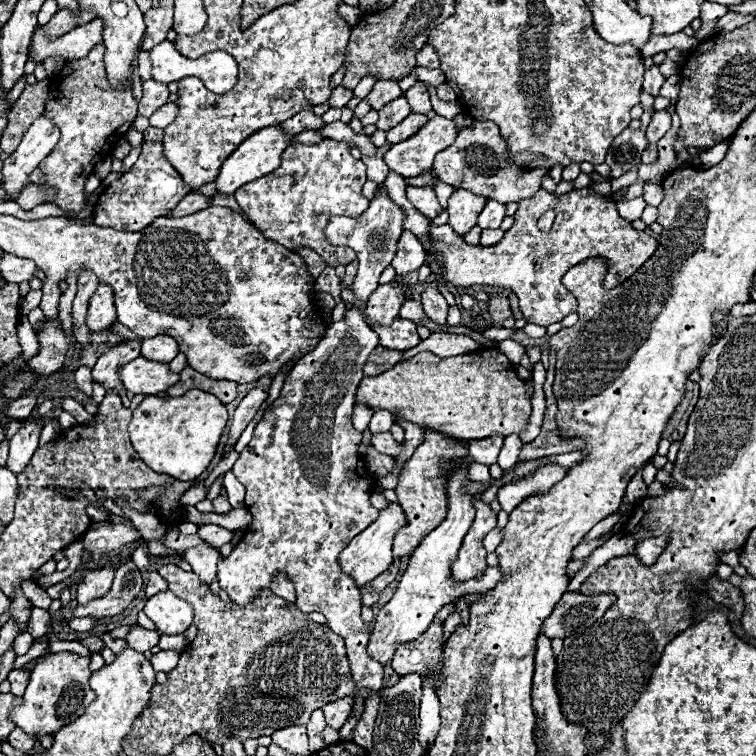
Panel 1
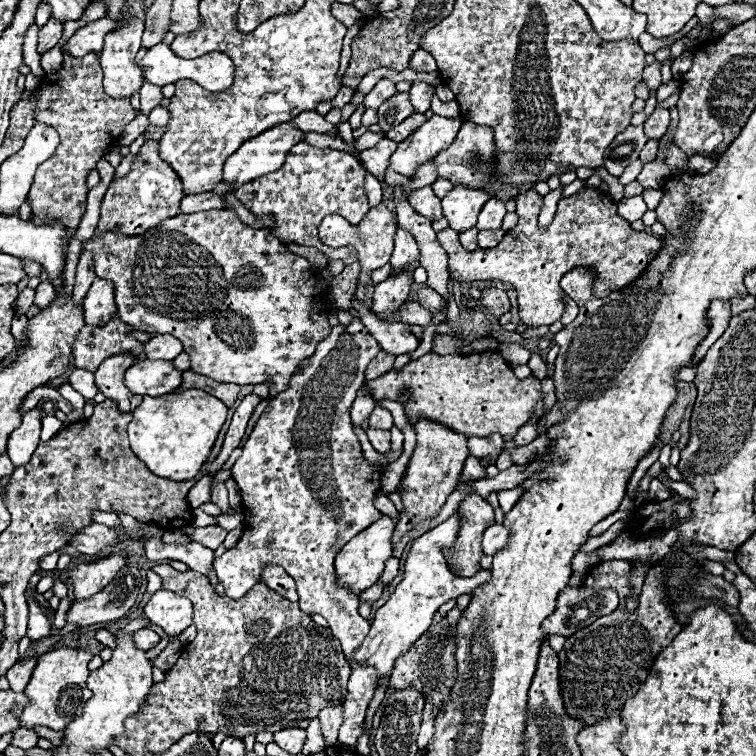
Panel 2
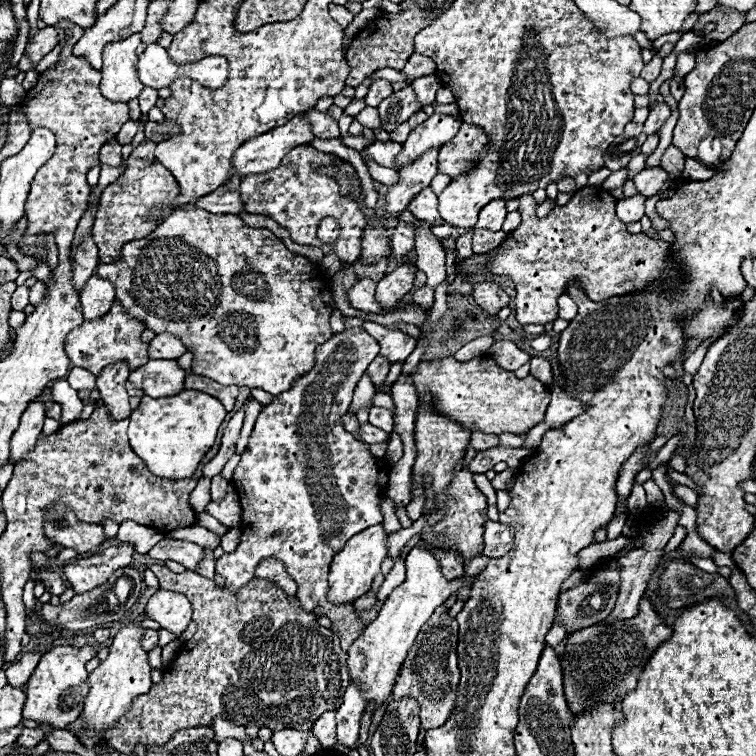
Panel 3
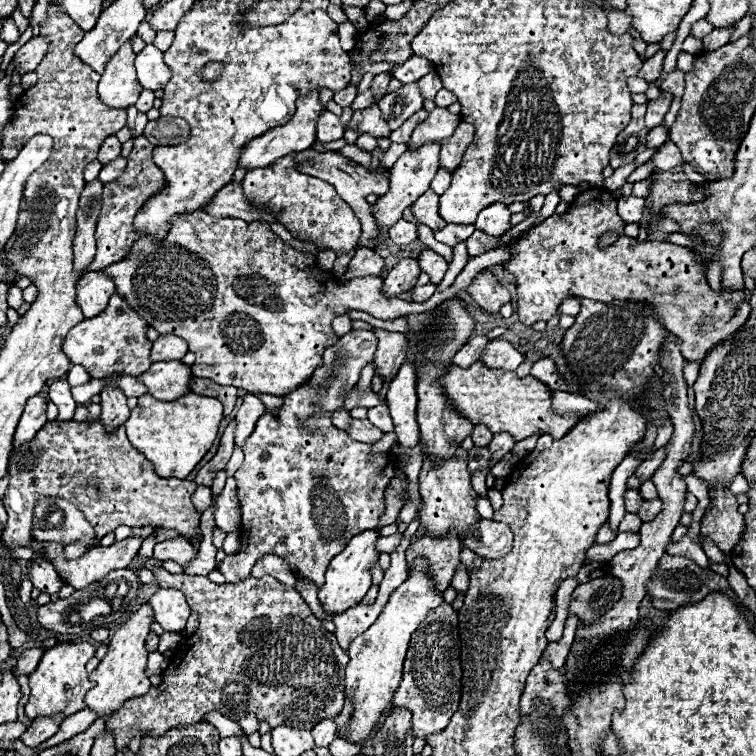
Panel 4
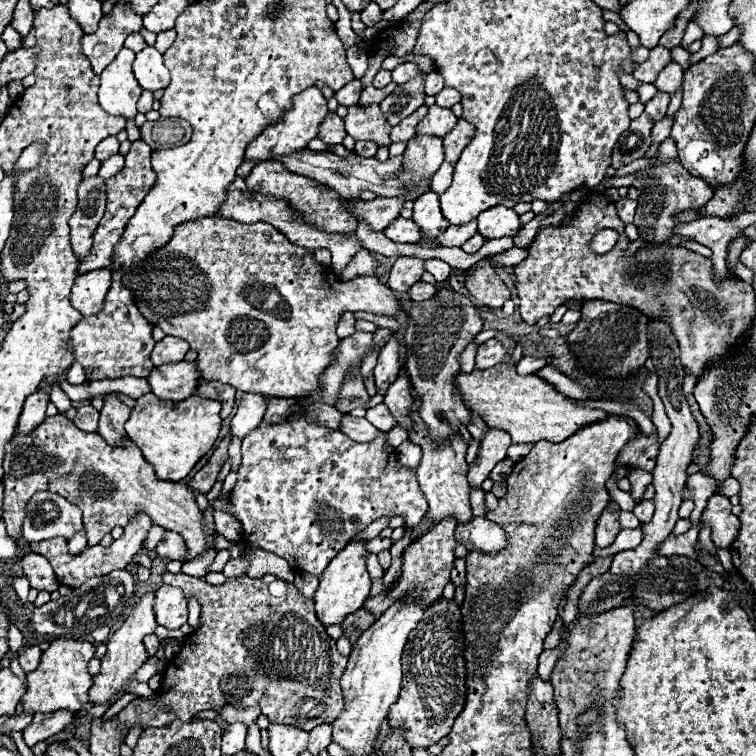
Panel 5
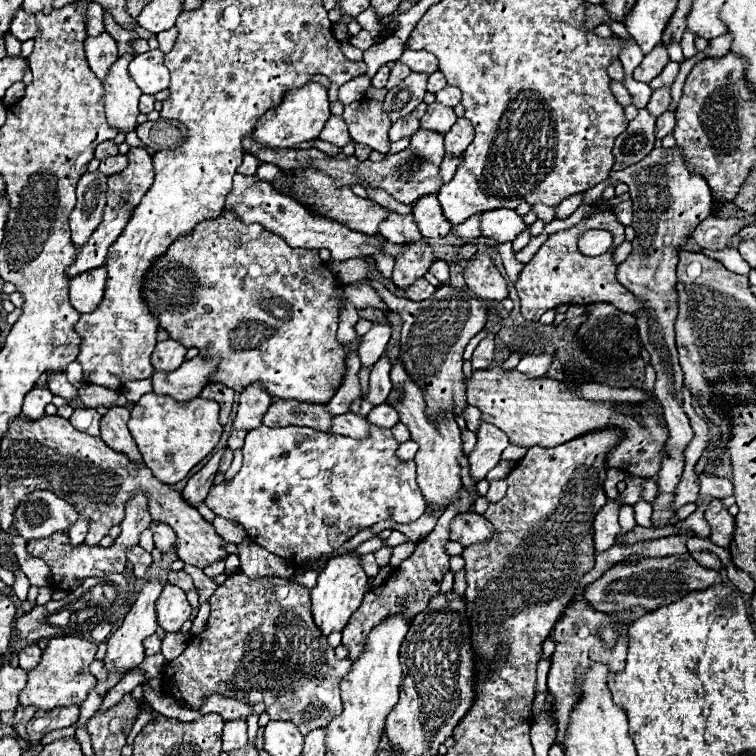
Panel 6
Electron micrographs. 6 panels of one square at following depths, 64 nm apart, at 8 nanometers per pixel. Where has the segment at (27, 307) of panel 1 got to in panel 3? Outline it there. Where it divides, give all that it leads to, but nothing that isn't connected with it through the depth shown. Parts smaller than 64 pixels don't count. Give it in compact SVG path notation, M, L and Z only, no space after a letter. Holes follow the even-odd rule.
M18 286L18 288L16 288L16 294L12 296L12 310L22 312L22 310L30 304L30 302L28 302L28 292L30 292L28 286Z

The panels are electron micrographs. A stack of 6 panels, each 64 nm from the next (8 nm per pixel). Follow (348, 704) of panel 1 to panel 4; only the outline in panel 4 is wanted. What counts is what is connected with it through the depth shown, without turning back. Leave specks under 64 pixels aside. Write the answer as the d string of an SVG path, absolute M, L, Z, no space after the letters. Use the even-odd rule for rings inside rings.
M330 718L320 720L314 728L312 728L312 736L314 736L314 744L316 746L330 746L330 742L336 738L336 724Z

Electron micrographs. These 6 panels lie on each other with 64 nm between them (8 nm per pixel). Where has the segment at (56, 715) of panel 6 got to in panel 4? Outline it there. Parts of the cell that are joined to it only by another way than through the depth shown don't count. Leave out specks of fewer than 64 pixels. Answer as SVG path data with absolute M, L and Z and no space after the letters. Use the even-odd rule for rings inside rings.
M34 718L32 720L32 726L22 734L22 742L30 748L42 744L44 740L52 738L56 732L58 732L58 726L60 722L56 722L56 718Z

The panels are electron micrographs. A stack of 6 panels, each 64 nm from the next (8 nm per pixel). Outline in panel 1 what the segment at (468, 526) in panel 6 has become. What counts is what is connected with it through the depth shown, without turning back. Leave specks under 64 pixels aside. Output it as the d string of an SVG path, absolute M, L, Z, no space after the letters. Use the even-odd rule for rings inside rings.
M494 528L492 532L486 534L486 538L484 538L484 548L486 548L488 552L494 552L494 550L500 546L500 542L502 542L502 532L500 532L498 528Z

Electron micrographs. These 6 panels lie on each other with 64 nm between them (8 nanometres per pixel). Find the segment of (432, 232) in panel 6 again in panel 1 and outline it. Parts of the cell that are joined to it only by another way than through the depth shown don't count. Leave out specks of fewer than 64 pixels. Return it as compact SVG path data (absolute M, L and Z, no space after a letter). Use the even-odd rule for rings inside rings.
M406 186L406 198L410 204L424 214L426 218L436 218L442 212L442 206L438 204L438 198L432 188L420 188L420 186Z

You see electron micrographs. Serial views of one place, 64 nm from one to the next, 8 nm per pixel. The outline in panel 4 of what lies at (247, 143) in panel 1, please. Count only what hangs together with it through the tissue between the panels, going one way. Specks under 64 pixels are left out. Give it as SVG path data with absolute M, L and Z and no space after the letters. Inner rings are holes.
M310 94L308 98L302 98L302 100L298 102L296 114L292 114L292 118L290 118L284 126L272 128L272 130L268 130L268 132L262 134L262 136L252 138L252 140L242 148L242 152L240 152L240 156L238 156L238 166L244 168L244 170L268 168L268 166L272 166L278 158L282 158L284 154L308 150L308 148L316 142L316 118L318 118L318 114L320 114L322 110L324 110L324 108L320 106L318 94Z

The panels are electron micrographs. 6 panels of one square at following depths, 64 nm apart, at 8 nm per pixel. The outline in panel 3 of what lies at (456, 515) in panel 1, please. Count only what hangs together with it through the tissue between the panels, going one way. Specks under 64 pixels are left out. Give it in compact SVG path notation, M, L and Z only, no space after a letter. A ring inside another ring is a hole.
M420 540L406 556L406 580L392 590L392 594L386 598L384 606L380 608L374 622L370 622L364 630L364 634L350 646L348 650L348 670L350 678L360 678L360 686L368 698L368 704L376 700L380 706L392 692L392 686L396 682L396 674L412 648L418 632L428 622L432 612L444 604L452 594L458 594L460 588L471 586L474 577L462 577L452 581L446 580L440 562L436 560L434 552L424 548L424 540Z

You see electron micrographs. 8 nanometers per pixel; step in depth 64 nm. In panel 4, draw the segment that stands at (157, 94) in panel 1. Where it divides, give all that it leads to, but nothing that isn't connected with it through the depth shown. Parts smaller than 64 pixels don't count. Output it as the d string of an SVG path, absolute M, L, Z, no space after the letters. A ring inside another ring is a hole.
M142 90L142 94L140 94L140 98L138 98L138 102L136 102L136 108L140 110L140 112L148 112L152 106L154 106L154 92L152 90Z

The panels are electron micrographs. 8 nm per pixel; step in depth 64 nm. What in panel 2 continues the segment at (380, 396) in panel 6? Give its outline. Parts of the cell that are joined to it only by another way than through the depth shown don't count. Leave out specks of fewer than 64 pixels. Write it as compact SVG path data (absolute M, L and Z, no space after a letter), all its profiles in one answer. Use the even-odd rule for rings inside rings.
M352 297L353 309L359 312L360 320L380 342L382 350L392 356L414 352L418 348L418 338L412 334L412 326L404 322L382 322L359 300Z

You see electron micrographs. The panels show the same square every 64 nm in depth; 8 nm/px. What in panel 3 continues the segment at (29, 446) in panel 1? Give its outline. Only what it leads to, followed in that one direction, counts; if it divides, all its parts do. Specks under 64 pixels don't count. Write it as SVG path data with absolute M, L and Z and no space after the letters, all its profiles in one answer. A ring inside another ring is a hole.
M36 400L26 408L18 430L12 434L12 440L10 440L10 460L12 462L24 460L32 452L42 432L44 418L46 418L46 408L42 400Z

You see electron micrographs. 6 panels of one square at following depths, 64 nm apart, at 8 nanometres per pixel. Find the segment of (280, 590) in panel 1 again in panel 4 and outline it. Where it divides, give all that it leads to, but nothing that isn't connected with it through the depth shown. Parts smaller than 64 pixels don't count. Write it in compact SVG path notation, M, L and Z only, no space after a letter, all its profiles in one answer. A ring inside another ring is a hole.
M264 556L260 562L256 562L254 570L252 570L254 578L262 578L262 576L272 576L278 582L282 582L288 588L296 586L296 578L294 574L288 570L288 564L282 558L274 558L274 556Z

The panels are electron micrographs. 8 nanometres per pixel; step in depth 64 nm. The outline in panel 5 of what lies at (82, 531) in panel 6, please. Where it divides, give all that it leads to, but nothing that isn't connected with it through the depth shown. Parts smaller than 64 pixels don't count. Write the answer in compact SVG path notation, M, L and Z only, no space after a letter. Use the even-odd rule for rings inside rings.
M76 534L74 538L68 540L68 550L70 554L80 554L82 550L88 548L88 542L86 542L86 536L84 534Z

